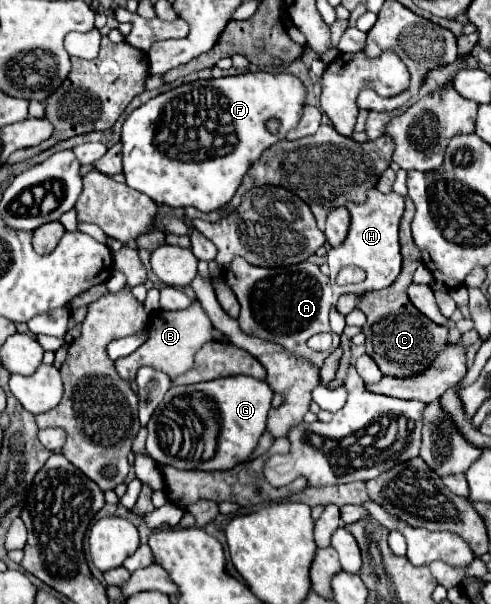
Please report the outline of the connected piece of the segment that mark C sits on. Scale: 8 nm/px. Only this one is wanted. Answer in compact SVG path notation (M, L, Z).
M406 196L406 210L400 222L400 246L401 254L404 256L400 276L390 288L378 292L362 292L356 304L356 308L360 308L366 314L366 324L362 328L366 336L366 354L376 360L380 372L386 376L412 376L426 370L434 360L434 356L448 342L446 326L438 326L432 320L426 320L426 316L422 316L422 312L418 312L406 296L406 288L412 284L412 274L422 264L418 246L414 244L410 232L412 216L414 216L414 202Z

